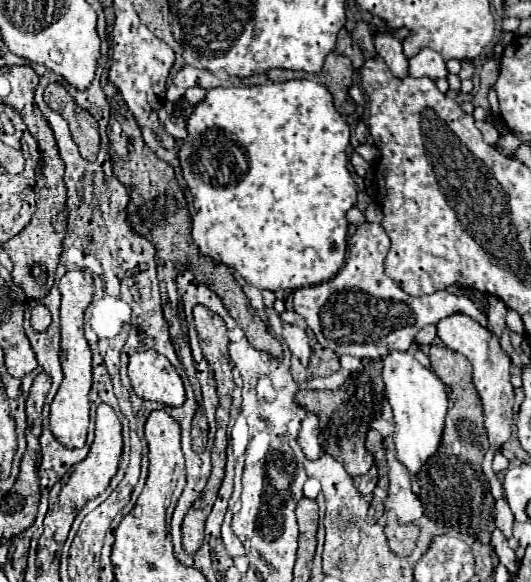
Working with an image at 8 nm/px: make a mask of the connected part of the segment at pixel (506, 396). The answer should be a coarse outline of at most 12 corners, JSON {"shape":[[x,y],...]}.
{"shape":[[464,313],[436,323],[440,341],[474,367],[490,453],[482,469],[494,499],[494,451],[510,439],[510,357]]}

